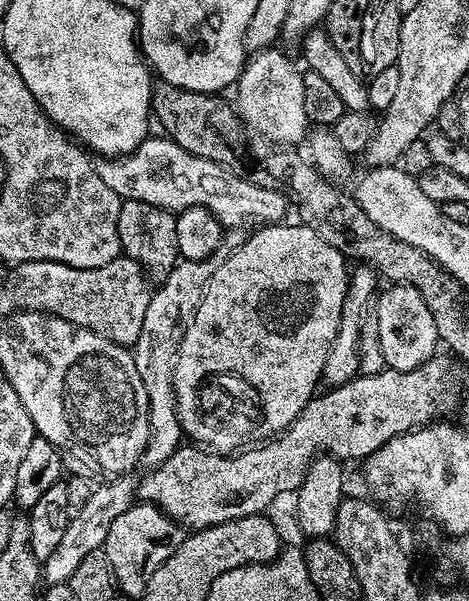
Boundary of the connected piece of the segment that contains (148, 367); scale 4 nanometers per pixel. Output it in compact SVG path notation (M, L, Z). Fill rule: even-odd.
M228 229L210 258L176 262L175 267L154 287L149 308L145 308L141 336L137 336L133 347L135 367L141 375L141 384L145 384L145 396L149 396L149 440L141 459L144 467L154 468L165 464L165 460L169 460L169 456L173 456L173 452L181 445L184 433L179 426L175 407L175 361L181 340L205 296L205 288L213 272L242 244L244 237L242 229Z

